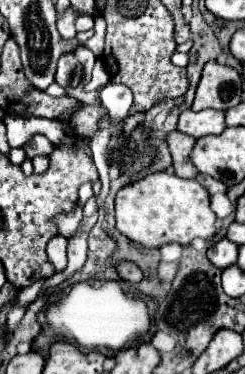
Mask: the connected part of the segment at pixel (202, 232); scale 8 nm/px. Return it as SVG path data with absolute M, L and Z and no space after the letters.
M169 172L149 174L119 190L115 198L115 216L119 232L145 248L161 248L171 242L187 246L195 238L209 240L217 232L217 216L209 208L209 192L197 180L183 180Z

